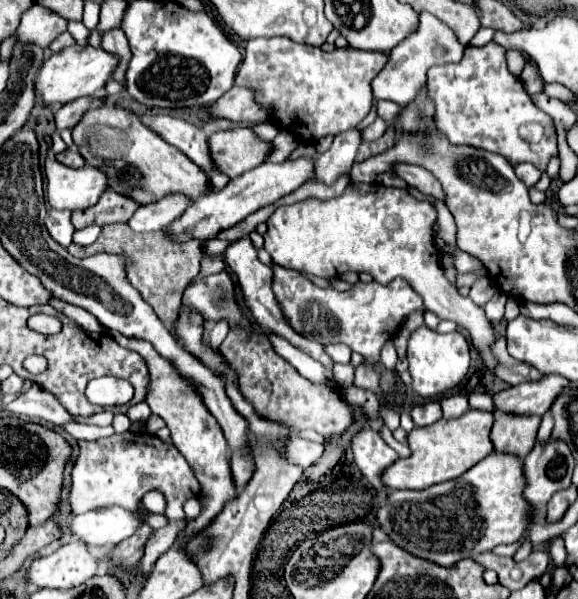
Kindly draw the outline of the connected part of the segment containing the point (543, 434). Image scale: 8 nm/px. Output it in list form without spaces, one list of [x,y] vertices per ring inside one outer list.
[[[548,411],[544,416],[542,416],[536,440],[545,443],[550,437],[553,427],[554,420],[552,418],[552,413]]]

